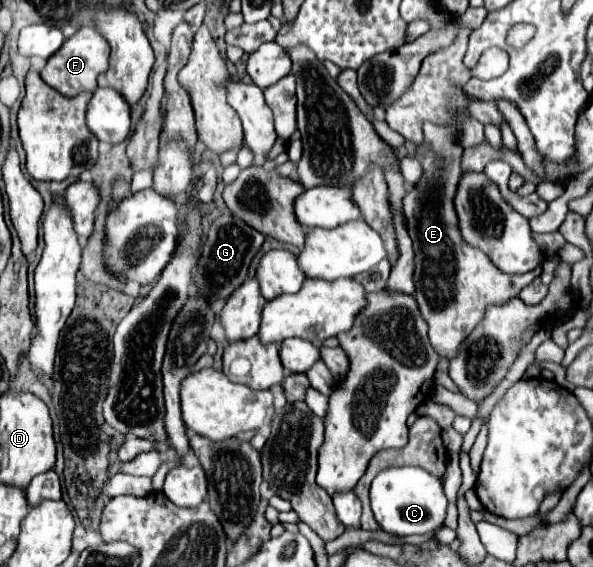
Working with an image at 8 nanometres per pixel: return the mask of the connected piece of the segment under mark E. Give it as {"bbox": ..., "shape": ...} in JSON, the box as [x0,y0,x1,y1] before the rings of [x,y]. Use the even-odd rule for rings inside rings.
{"bbox":[403,123,542,359],"shape":[[[425,123],[423,131],[425,141],[417,147],[417,157],[425,173],[415,191],[409,191],[403,197],[409,237],[415,247],[415,299],[429,325],[429,341],[433,349],[445,359],[455,359],[459,345],[485,317],[487,307],[505,305],[509,299],[517,297],[527,283],[540,276],[542,265],[523,275],[507,275],[499,271],[483,251],[463,243],[453,207],[453,197],[461,179],[463,147],[459,147],[457,135],[451,127]]]}

